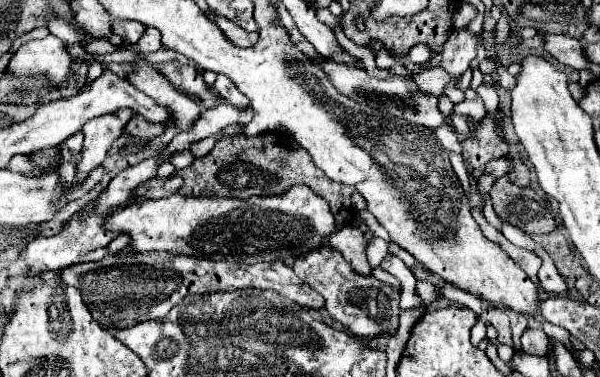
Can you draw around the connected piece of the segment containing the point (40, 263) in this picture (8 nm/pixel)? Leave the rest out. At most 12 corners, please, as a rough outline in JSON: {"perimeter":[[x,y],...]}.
{"perimeter":[[97,200],[83,206],[55,236],[31,240],[21,260],[39,276],[79,262],[111,244],[111,212]]}

